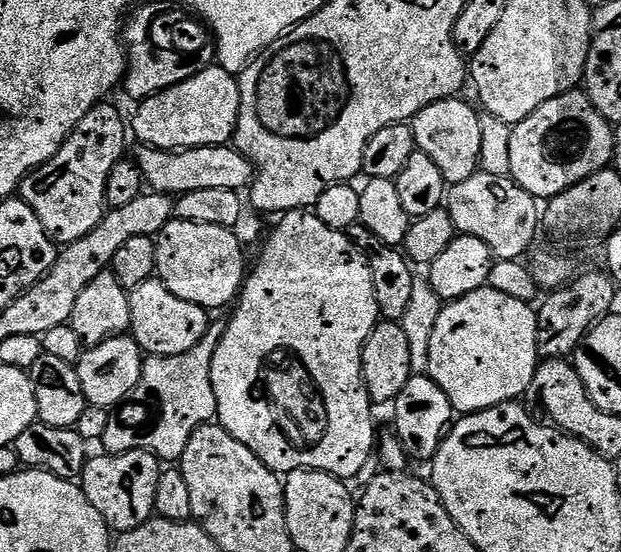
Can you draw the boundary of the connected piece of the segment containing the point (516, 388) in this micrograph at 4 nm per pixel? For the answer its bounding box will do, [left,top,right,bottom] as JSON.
[426,286,540,415]

